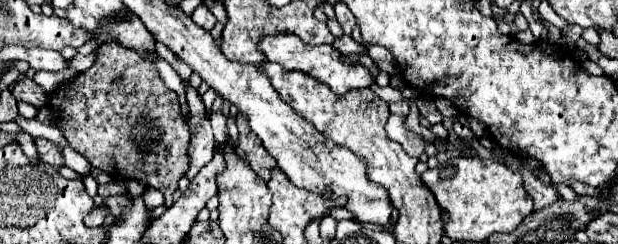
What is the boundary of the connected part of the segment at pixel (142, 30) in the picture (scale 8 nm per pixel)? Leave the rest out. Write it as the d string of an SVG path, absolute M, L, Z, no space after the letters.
M133 16L129 22L115 22L115 26L111 26L111 30L101 30L101 34L97 38L93 38L91 42L85 42L77 52L91 54L97 44L101 44L105 40L113 40L113 38L119 44L123 44L125 48L131 48L141 56L155 52L155 48L153 48L155 38L151 38L151 34L147 34L147 28L143 26L143 22L139 22L137 16Z

